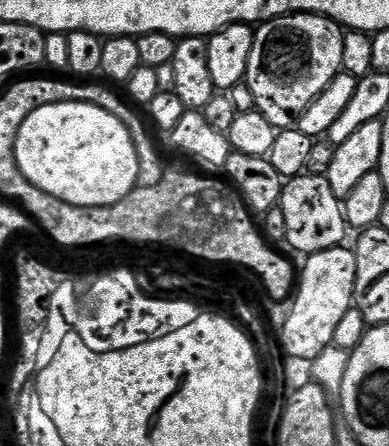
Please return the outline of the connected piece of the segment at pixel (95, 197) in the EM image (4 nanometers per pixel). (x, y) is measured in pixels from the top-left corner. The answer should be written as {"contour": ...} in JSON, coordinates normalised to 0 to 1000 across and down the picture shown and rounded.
{"contour":[[[157,229],[121,233],[67,274],[57,274],[57,291],[46,291],[41,312],[41,361],[51,386],[98,426],[129,435],[172,457],[213,466],[283,462],[293,453],[314,453],[360,413],[360,365],[355,336],[344,327],[339,287],[308,271],[311,262],[278,242],[254,242],[239,233],[211,229]]]}

